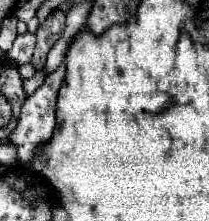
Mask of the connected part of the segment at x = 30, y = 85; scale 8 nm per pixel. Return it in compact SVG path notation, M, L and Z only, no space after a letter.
M39 70L33 78L29 78L29 80L25 80L25 82L23 82L25 92L27 92L27 94L33 94L33 92L43 84L43 80L45 80L45 70Z

